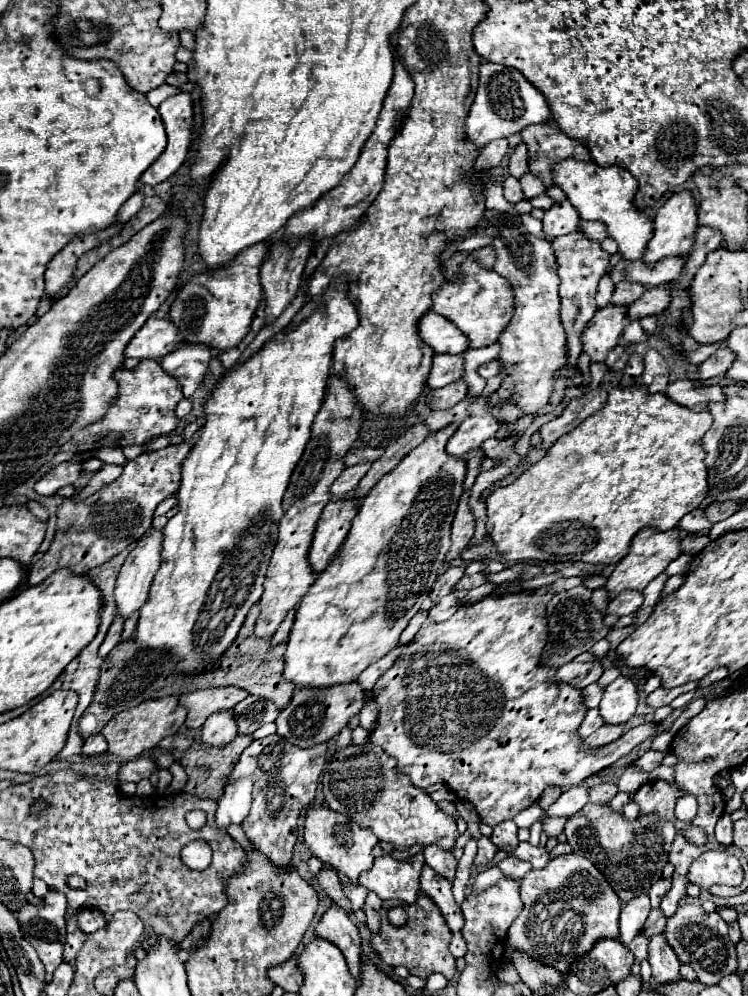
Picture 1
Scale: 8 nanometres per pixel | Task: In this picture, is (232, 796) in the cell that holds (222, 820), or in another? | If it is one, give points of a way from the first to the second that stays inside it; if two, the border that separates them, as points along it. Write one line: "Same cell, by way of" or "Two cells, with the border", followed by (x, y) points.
Same cell, by way of (225, 807)

